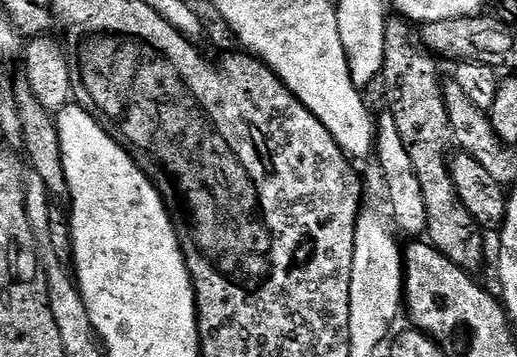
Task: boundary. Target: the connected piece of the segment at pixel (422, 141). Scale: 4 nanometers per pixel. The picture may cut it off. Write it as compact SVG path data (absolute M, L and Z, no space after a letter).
M387 19L380 84L386 87L386 100L390 103L387 104L388 111L392 118L396 118L396 130L400 130L400 138L404 138L404 150L408 150L408 158L412 158L416 178L420 178L420 190L426 207L425 235L437 252L443 252L453 264L474 274L482 264L483 233L473 216L463 208L456 194L454 179L450 177L446 151L452 148L452 137L446 99L442 97L444 80L438 77L439 61L421 43L416 42L416 32L409 27L413 28L405 19Z

